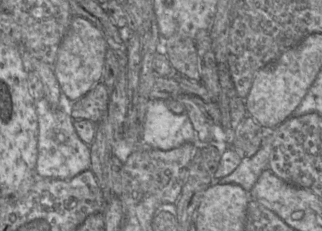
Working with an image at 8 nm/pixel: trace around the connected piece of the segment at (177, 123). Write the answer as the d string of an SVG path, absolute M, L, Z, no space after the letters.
M149 99L147 110L140 133L140 143L146 148L163 151L177 148L185 143L200 147L193 125L184 112L173 113L165 100Z

